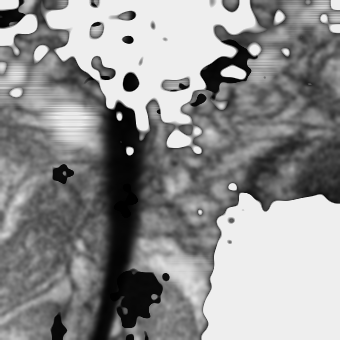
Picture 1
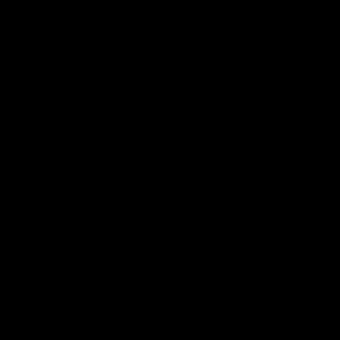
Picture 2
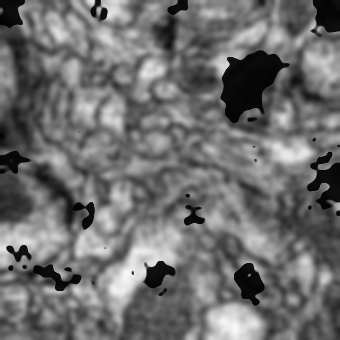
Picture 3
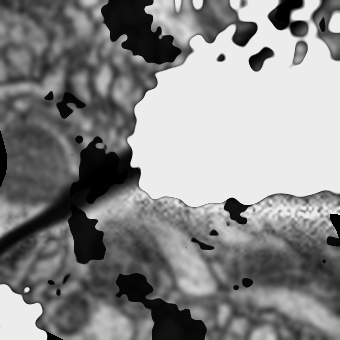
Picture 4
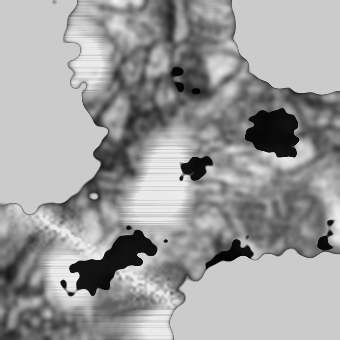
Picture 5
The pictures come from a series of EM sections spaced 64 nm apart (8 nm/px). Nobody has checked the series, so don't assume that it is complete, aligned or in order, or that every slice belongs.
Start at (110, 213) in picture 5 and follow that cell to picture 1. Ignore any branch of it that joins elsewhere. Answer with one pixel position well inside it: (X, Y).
(177, 179)

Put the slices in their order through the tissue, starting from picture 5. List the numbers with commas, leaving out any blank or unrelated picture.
5, 3, 1, 4

